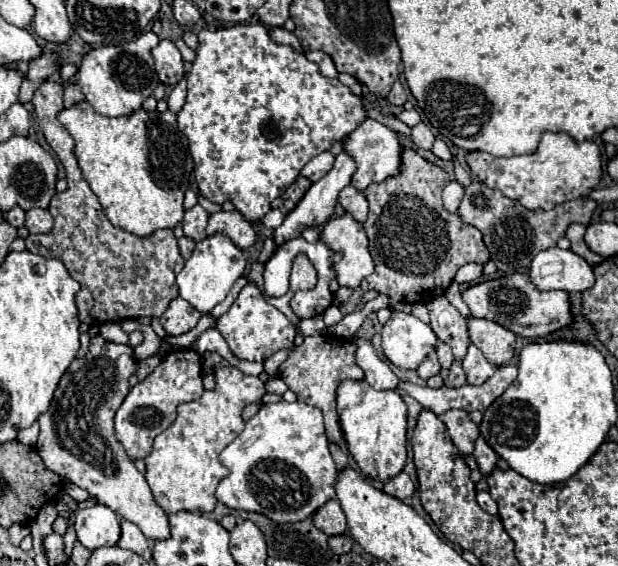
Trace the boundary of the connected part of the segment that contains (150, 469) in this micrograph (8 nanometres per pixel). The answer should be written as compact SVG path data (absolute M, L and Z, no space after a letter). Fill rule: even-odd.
M219 367L215 369L215 389L205 391L197 401L191 403L181 403L177 407L177 419L167 427L161 435L155 437L151 453L143 459L145 461L145 479L151 487L151 493L157 501L157 505L167 513L177 513L177 511L201 511L209 513L215 509L217 499L215 499L215 487L217 483L229 473L221 463L219 463L219 453L243 431L243 419L241 419L241 409L249 403L261 403L265 395L265 385L259 377L249 377L241 373L237 367Z

